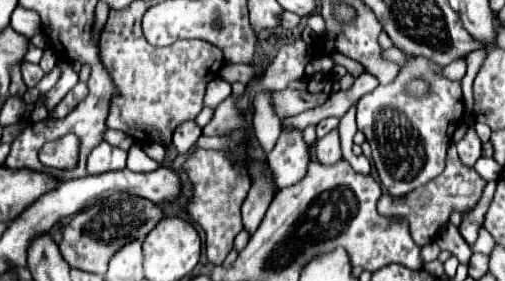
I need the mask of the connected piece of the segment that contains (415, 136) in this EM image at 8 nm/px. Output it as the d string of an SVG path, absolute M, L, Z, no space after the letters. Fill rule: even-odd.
M409 56L407 64L389 86L377 86L357 102L357 128L371 144L381 184L391 196L401 196L423 186L445 168L447 146L463 114L463 94L461 84L439 76L439 70L441 66L425 62L425 58ZM413 74L423 74L429 84L429 92L421 98L407 92L407 84Z

